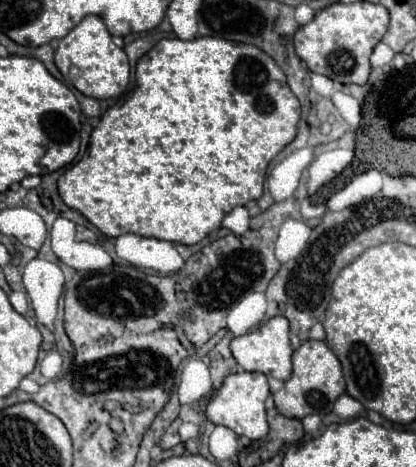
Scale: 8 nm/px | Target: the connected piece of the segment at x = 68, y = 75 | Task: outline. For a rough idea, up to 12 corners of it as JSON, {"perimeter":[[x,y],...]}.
{"perimeter":[[99,16],[55,50],[63,78],[91,98],[121,96],[129,60]]}

